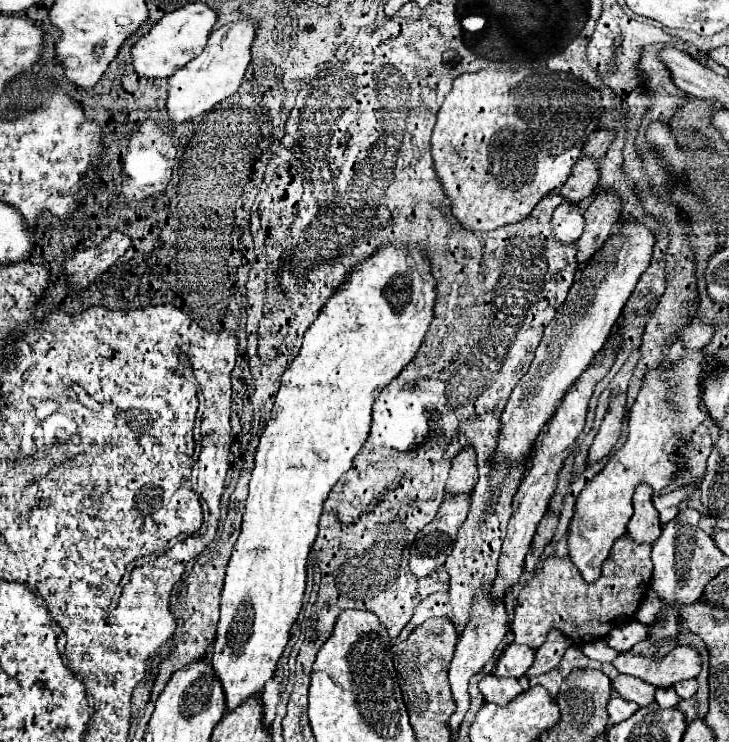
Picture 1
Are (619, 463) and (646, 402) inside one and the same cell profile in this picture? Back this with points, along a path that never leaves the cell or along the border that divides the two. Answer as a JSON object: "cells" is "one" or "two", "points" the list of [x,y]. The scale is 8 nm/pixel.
{"cells":"one","points":[[615,462],[621,454]]}

